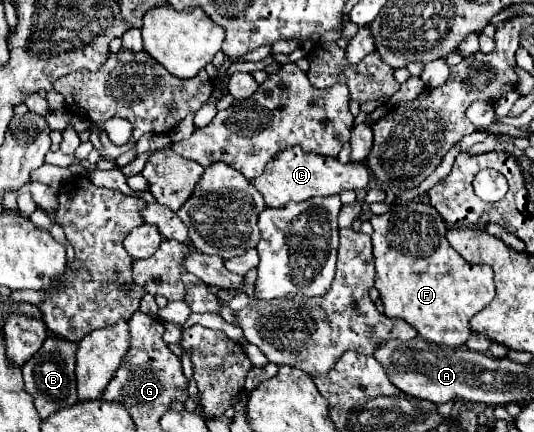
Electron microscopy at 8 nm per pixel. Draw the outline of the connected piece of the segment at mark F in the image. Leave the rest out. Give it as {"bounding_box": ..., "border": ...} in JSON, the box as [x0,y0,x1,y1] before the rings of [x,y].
{"bounding_box":[372,203,494,347],"border":[[[398,203],[386,215],[372,215],[374,233],[374,287],[380,293],[388,317],[400,317],[410,323],[426,341],[446,347],[460,347],[470,337],[470,319],[494,299],[494,271],[488,265],[466,263],[446,241],[446,221],[430,203]]]}

